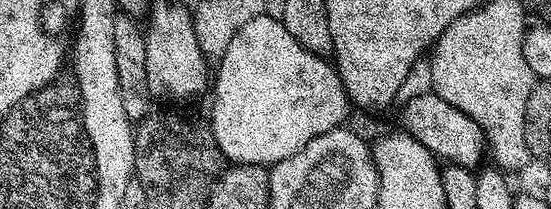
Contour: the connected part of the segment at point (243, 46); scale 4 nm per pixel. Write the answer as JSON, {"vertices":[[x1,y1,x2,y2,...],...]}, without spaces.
{"vertices":[[254,17,238,29,218,60,220,68,217,71,215,68,214,86,210,91,210,95,213,95,210,126,225,160,233,164,280,163,298,153,298,149,305,147,314,137,341,126,348,115,350,100,339,71,326,60,323,54,311,52,295,40,279,18]]}

